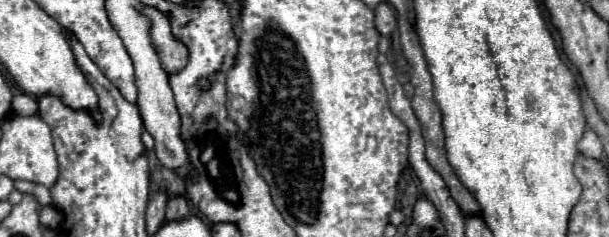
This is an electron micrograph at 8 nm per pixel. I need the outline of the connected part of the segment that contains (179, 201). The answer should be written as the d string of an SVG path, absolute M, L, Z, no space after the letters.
M171 195L169 203L167 203L167 215L165 215L165 219L167 221L171 221L171 219L183 219L187 215L189 215L187 199L183 195Z

